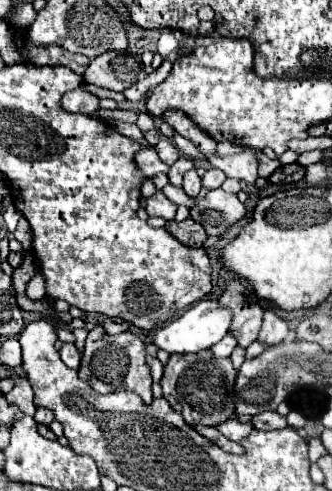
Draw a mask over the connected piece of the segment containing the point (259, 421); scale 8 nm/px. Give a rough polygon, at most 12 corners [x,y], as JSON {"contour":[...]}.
{"contour":[[275,411],[253,417],[255,429],[273,431],[287,427],[287,419]]}

